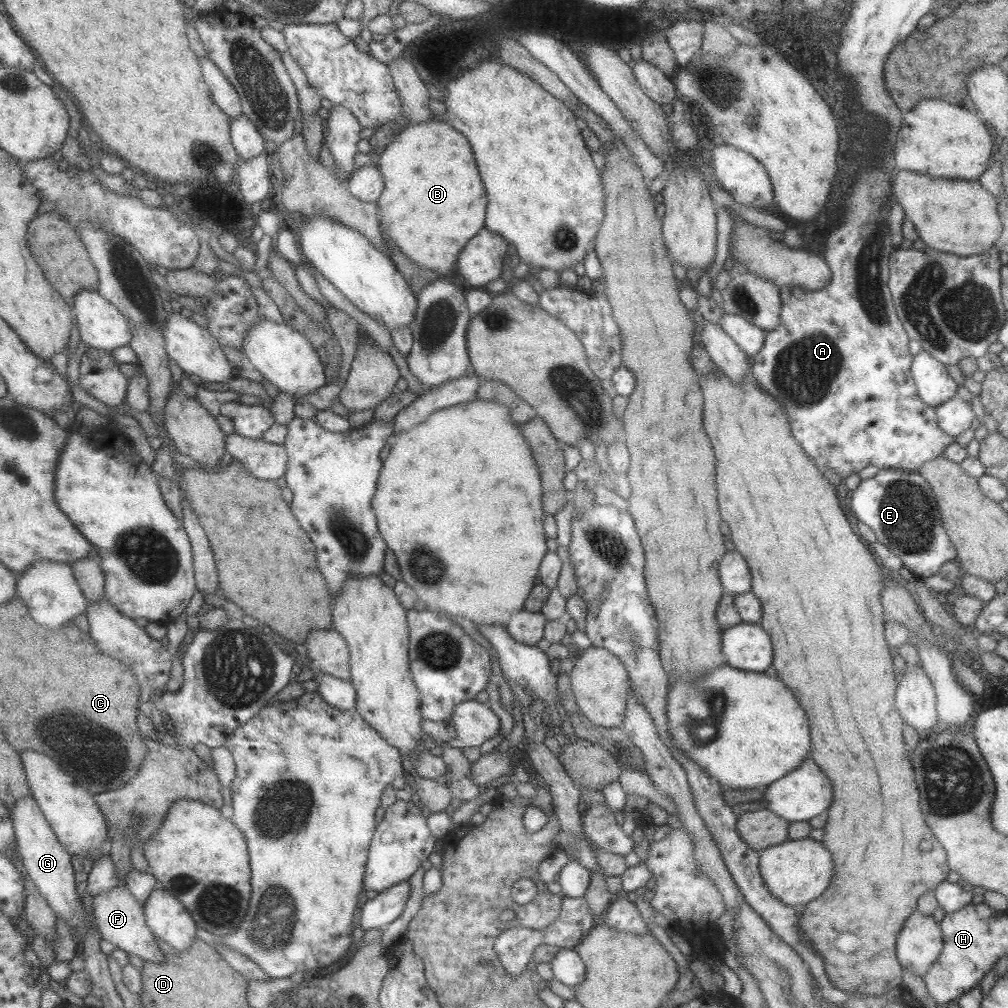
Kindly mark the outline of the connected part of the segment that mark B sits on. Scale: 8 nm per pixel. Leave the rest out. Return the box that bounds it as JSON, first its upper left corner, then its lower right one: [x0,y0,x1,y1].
[375,118,487,276]

